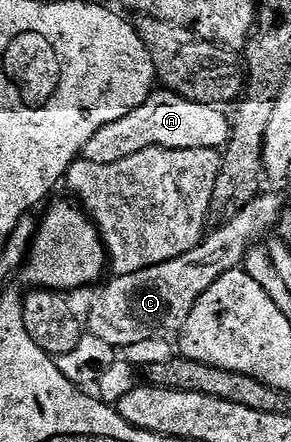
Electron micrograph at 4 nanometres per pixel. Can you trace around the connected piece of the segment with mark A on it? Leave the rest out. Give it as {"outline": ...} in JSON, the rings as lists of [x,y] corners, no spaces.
{"outline":[[[153,91],[138,107],[134,107],[122,119],[114,119],[114,123],[106,123],[84,144],[83,160],[105,165],[118,159],[126,159],[143,149],[214,149],[223,150],[228,144],[228,136],[232,134],[229,114],[215,105],[203,105],[200,101],[191,101],[171,91]]]}

